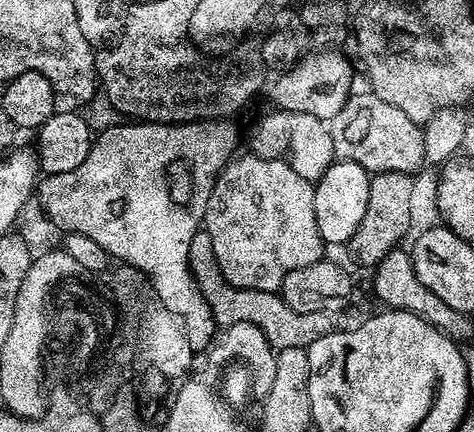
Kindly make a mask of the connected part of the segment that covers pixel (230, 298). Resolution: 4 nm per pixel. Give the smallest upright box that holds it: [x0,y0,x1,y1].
[188,228,334,351]

